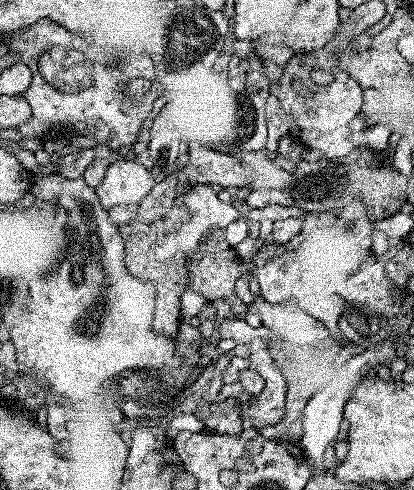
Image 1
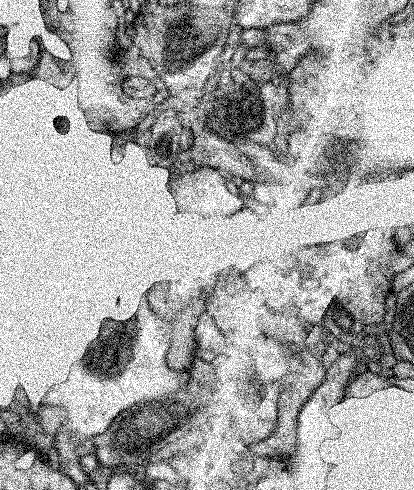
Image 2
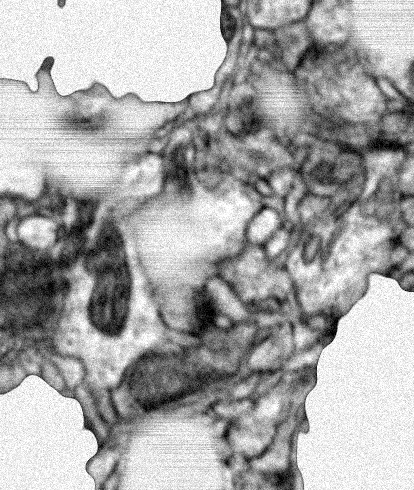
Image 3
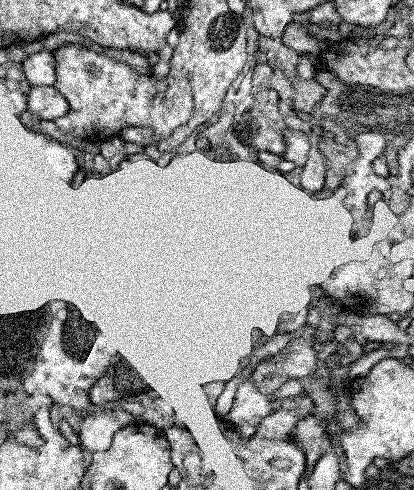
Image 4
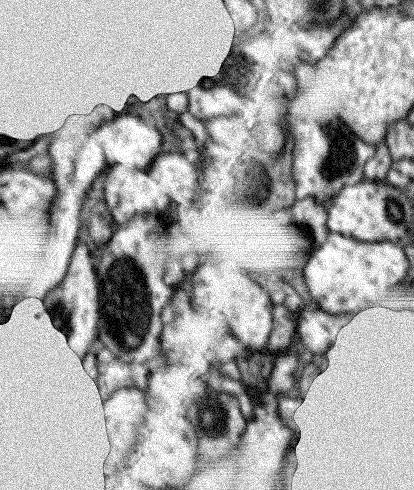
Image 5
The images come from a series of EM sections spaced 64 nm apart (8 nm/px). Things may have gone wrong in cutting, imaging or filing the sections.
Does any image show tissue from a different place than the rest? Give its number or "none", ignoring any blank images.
5

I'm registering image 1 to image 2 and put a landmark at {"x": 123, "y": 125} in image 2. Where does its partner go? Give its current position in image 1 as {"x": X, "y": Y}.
{"x": 122, "y": 140}

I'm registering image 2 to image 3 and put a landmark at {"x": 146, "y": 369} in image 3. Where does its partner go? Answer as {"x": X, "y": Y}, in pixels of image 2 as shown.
{"x": 140, "y": 412}

